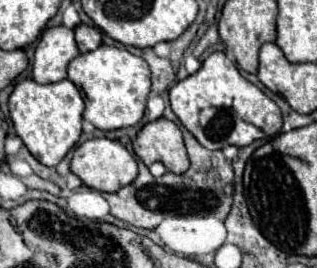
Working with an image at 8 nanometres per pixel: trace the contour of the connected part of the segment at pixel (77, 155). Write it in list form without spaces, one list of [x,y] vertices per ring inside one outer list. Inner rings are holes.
[[[95,137],[81,143],[73,151],[71,171],[91,189],[103,193],[117,193],[121,187],[129,185],[138,175],[138,161],[135,154],[123,147],[119,141],[111,141],[107,137]]]

